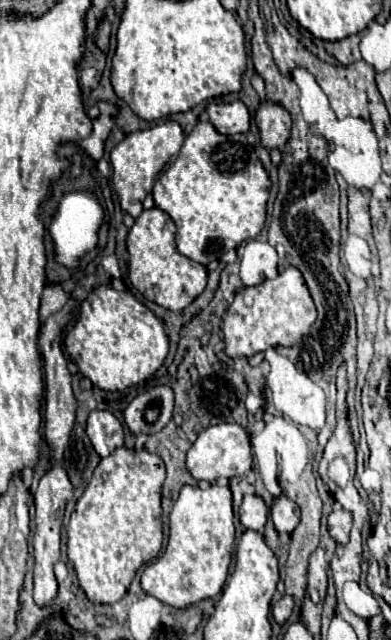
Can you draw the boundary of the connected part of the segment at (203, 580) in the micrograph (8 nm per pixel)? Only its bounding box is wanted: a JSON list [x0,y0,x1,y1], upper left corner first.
[142,485,234,609]

